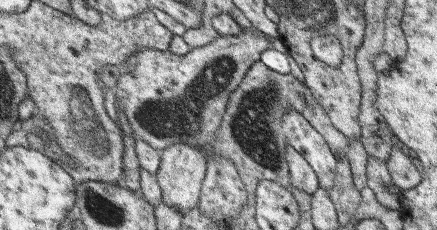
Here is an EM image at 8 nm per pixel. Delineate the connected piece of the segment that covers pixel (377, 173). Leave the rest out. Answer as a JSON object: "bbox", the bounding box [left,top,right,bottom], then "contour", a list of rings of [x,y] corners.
{"bbox":[365,157,398,211],"contour":[[[367,157],[365,173],[367,187],[372,190],[375,199],[387,209],[398,211],[398,196],[387,189],[387,186],[392,184],[392,182],[385,161],[376,157]]]}

